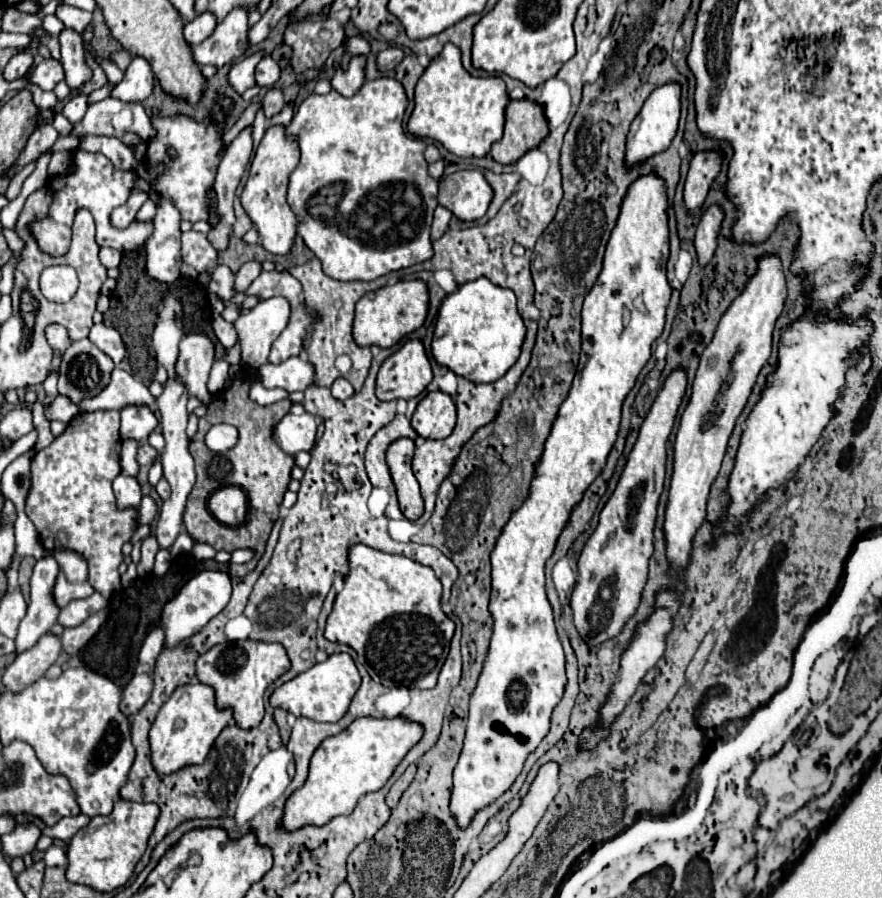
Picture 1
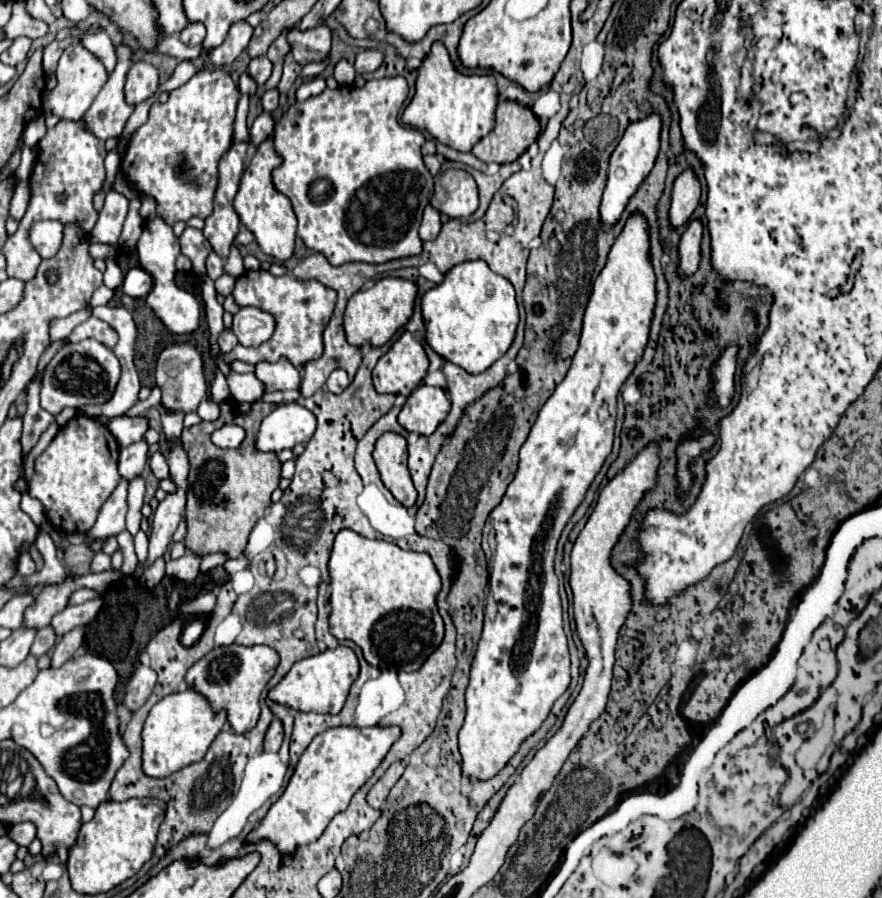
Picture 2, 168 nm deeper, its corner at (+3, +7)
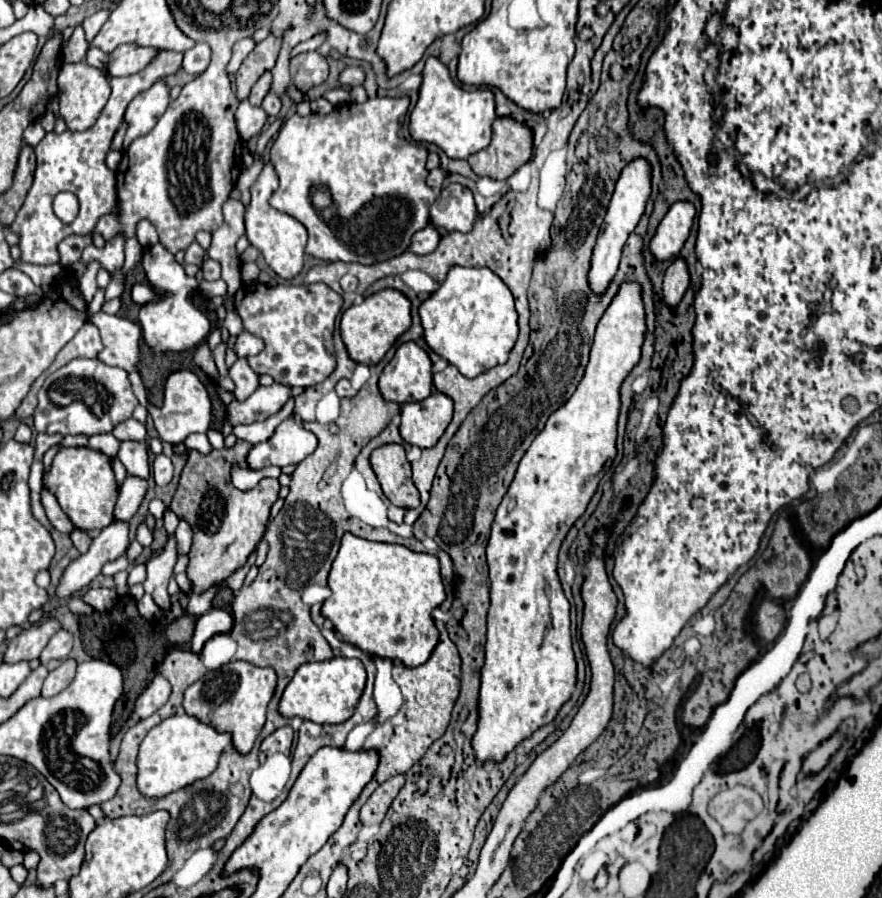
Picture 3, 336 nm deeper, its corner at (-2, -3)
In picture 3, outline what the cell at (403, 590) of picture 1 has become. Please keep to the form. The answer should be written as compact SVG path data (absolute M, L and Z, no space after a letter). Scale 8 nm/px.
M347 532L341 540L337 558L333 560L327 586L331 588L331 596L325 600L321 612L333 622L335 630L345 642L361 648L369 656L389 658L391 662L399 662L407 668L417 668L429 660L439 642L439 630L431 612L445 600L443 582L439 576L439 560L435 556L413 552L401 544L363 540Z

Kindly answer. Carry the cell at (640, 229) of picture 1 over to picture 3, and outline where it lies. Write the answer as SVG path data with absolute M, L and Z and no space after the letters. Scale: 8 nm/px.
M623 282L613 296L611 304L603 312L585 376L579 382L573 396L559 406L547 420L545 428L531 442L529 450L519 462L517 474L497 508L489 544L487 564L491 580L491 608L487 616L487 644L485 664L481 668L481 692L479 692L479 720L477 732L471 740L477 762L499 764L505 756L525 738L529 738L541 726L553 722L559 708L571 698L577 682L575 656L569 634L569 600L563 594L557 574L557 554L563 538L573 522L585 512L593 498L599 480L609 470L617 450L617 418L621 408L621 384L627 374L639 364L641 346L645 340L645 306L641 298L639 282Z

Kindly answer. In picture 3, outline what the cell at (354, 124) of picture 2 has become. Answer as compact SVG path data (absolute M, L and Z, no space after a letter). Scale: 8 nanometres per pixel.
M379 96L379 98L369 98L367 102L363 104L357 104L357 102L347 102L347 104L341 104L341 106L335 106L331 114L309 114L309 116L299 116L299 114L293 114L279 130L277 138L275 138L275 144L271 148L271 162L277 170L277 176L279 176L279 188L273 192L269 204L279 210L279 212L285 212L293 218L297 218L309 232L309 242L307 242L307 248L305 252L315 256L315 258L321 258L321 260L331 260L331 262L359 262L359 264L377 264L377 262L383 262L383 260L389 260L389 258L395 258L395 256L401 256L403 252L407 252L411 248L411 238L417 230L425 228L425 224L429 224L429 208L431 204L435 202L437 194L435 190L427 184L427 168L425 168L425 162L427 162L427 148L423 148L421 144L415 144L415 142L407 142L405 138L401 138L401 122L407 114L407 108L409 108L409 98L407 96L401 96L401 98L389 98L389 96Z

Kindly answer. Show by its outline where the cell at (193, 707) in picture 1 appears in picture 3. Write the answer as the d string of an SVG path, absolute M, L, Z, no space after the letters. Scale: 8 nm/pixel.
M173 714L157 724L141 742L137 758L137 788L145 796L167 796L195 780L209 776L217 768L221 752L231 744L229 732L217 732L189 714Z

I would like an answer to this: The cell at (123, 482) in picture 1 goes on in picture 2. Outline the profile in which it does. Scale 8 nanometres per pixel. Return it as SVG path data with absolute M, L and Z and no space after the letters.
M122 478L118 488L112 492L112 496L100 508L98 520L92 526L92 530L86 532L88 540L106 540L110 536L118 536L122 530L126 530L126 524L124 524L126 492L128 492L128 482Z

